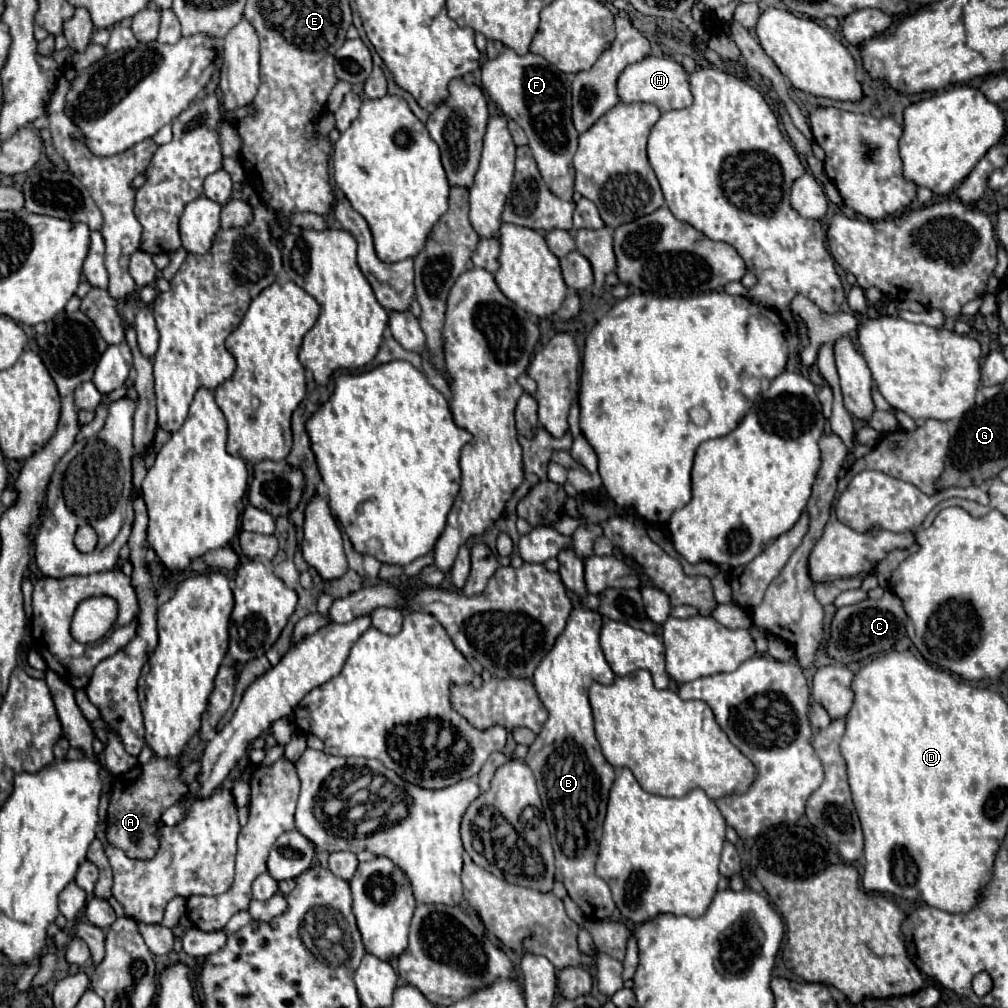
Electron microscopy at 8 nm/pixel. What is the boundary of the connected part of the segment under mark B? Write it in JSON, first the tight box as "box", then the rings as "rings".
{"box":[525,608,615,920],"rings":[[[575,608],[563,634],[537,666],[533,686],[547,708],[549,718],[535,742],[529,746],[529,754],[525,758],[537,778],[543,816],[551,830],[557,874],[571,900],[591,920],[605,920],[615,912],[615,902],[607,882],[595,874],[607,794],[615,780],[615,768],[605,760],[595,738],[589,704],[589,686],[593,682],[611,684],[615,680],[615,674],[599,646],[601,620],[599,612]]]}

